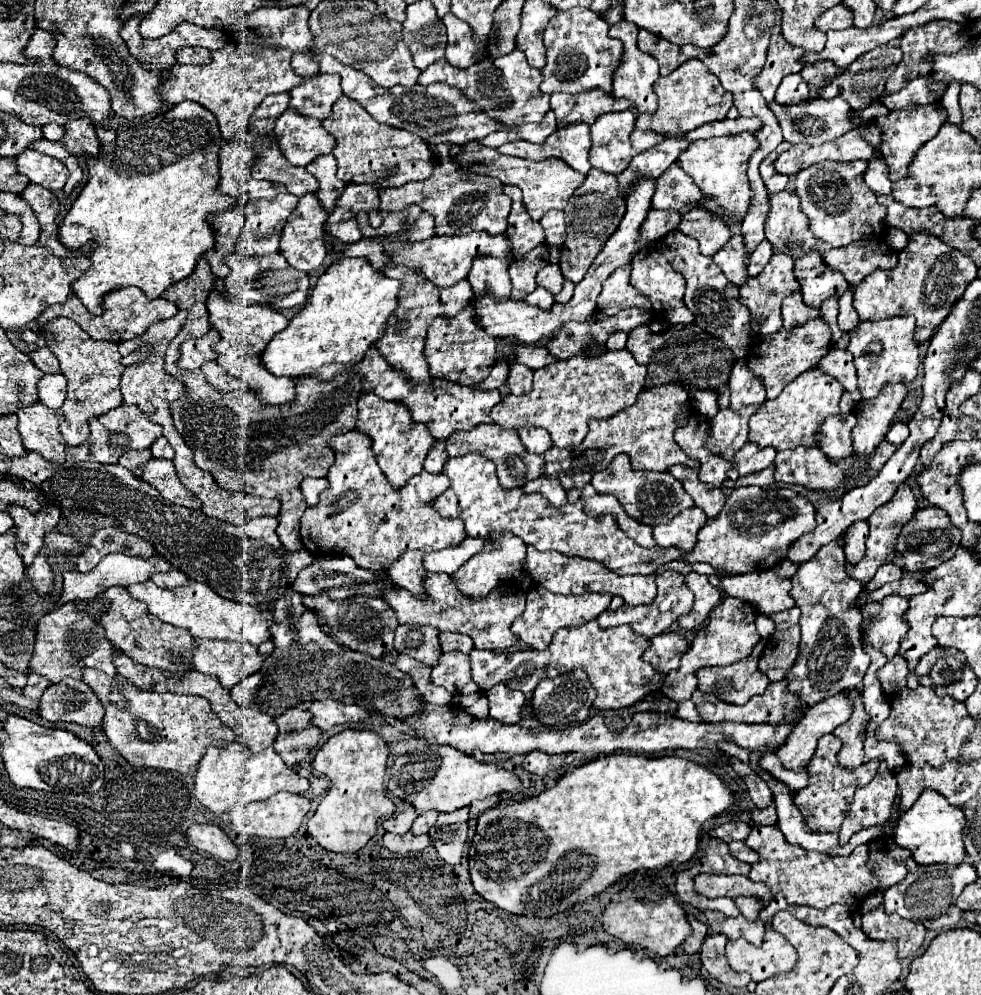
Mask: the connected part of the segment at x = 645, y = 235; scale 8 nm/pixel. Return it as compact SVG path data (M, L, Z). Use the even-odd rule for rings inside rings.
M650 210L648 218L640 226L640 246L648 244L648 242L654 242L654 240L662 238L664 234L676 230L678 224L680 224L680 218L682 218L680 212L668 212L668 210L656 212L656 210Z

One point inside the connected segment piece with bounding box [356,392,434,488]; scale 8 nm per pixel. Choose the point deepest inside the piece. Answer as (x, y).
(400, 444)

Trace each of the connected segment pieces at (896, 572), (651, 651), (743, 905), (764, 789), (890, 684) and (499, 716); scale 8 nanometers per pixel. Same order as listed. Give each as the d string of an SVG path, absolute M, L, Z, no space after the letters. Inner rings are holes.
M887 563L881 566L876 572L876 576L864 584L866 590L876 590L876 588L882 587L886 583L900 580L902 578L902 568L894 565L893 563Z
M664 632L648 640L650 648L644 652L644 660L656 668L660 674L668 674L670 670L676 670L680 664L680 658L688 650L688 642L678 632Z
M740 898L740 900L734 900L734 902L736 902L736 906L740 908L740 912L744 914L746 920L756 920L758 918L762 900L756 900L756 898Z
M732 758L732 764L734 764L734 770L738 772L738 776L744 778L746 782L746 788L748 788L748 794L752 798L752 802L756 804L756 808L766 808L768 804L774 802L774 796L770 792L770 788L766 786L766 782L744 762Z
M894 656L890 662L886 662L886 666L882 666L876 672L876 678L882 684L884 696L896 696L900 690L904 690L908 672L910 668L902 656Z
M496 684L488 692L490 702L490 718L500 720L504 724L516 724L520 720L520 710L526 704L526 696L508 688L506 684Z

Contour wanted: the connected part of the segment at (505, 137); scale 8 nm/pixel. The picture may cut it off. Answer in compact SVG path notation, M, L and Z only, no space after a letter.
M508 130L508 134L502 134L502 132L494 132L494 134L488 134L484 140L482 140L482 144L484 146L490 146L490 148L498 148L504 144L504 142L514 142L514 140L518 140L520 136L518 136L518 130L516 132L510 132Z

